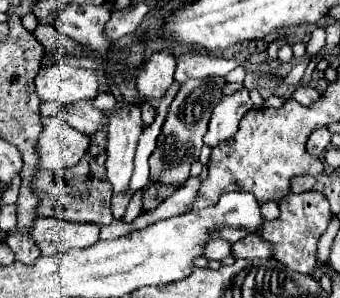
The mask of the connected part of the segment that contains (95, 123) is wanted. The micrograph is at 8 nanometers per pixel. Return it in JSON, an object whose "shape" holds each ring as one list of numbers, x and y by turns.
{"shape":[[79,100,75,104,51,104,51,102,41,102,39,104,41,118,47,116,57,116,71,124,75,130,93,134,105,124,105,114,93,106,93,100]]}

